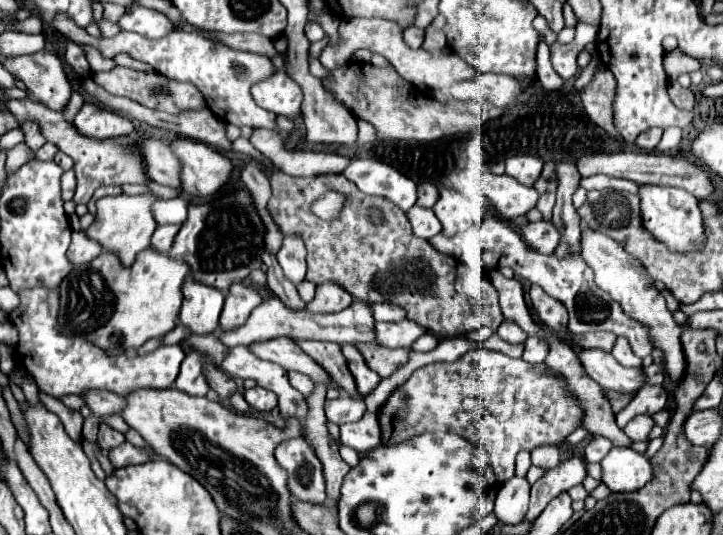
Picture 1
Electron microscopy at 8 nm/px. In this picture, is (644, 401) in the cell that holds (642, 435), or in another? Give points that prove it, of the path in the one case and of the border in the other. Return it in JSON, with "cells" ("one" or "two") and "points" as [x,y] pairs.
{"cells":"two","points":[[623,430],[623,428],[636,415],[650,414],[652,416]]}

